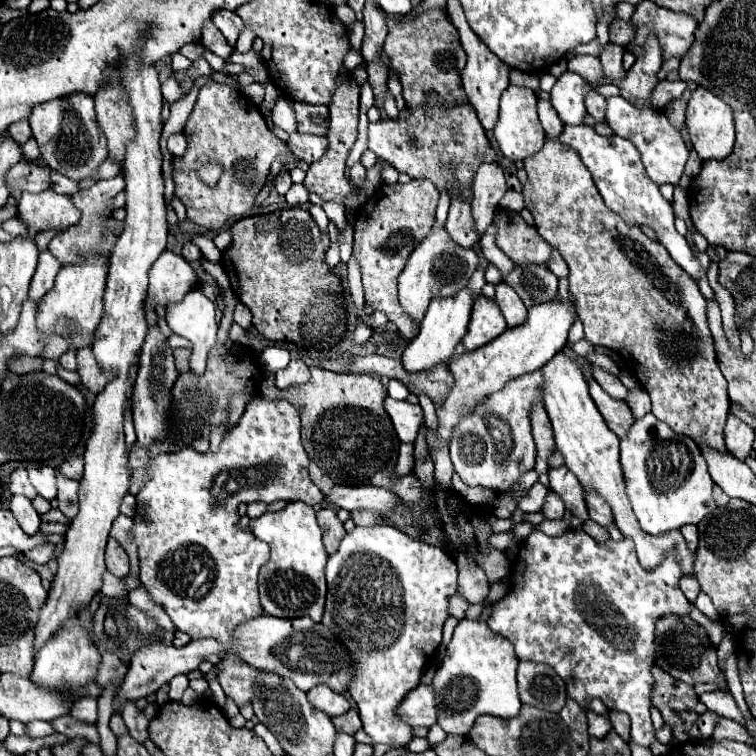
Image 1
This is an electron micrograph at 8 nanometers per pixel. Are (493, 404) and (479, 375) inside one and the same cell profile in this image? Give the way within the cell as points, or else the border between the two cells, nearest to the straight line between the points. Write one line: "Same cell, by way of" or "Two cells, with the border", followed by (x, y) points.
Two cells, with the border (467, 414), (469, 410), (474, 409), (475, 404), (478, 404), (488, 395), (503, 389), (503, 386), (512, 379)

